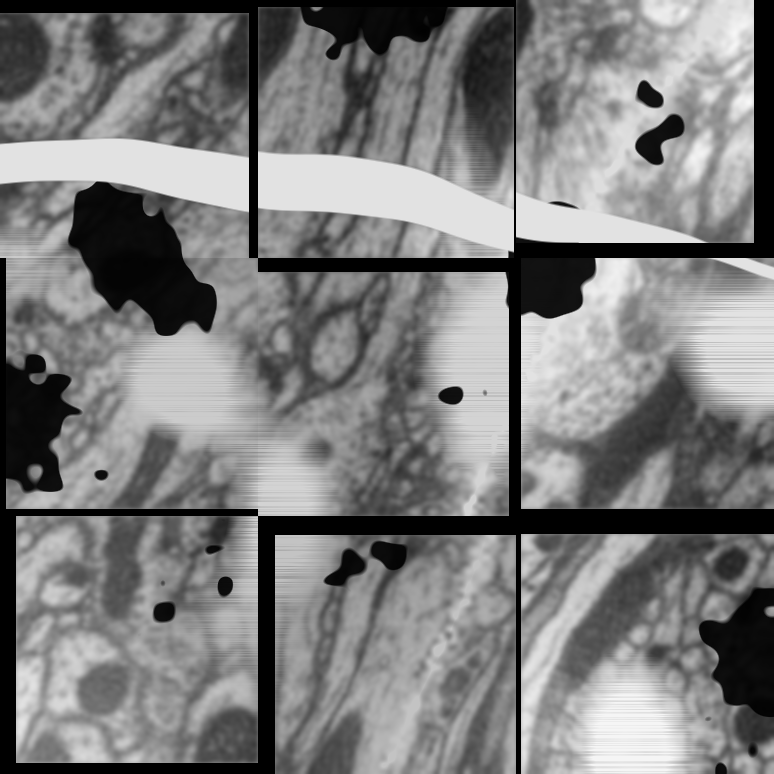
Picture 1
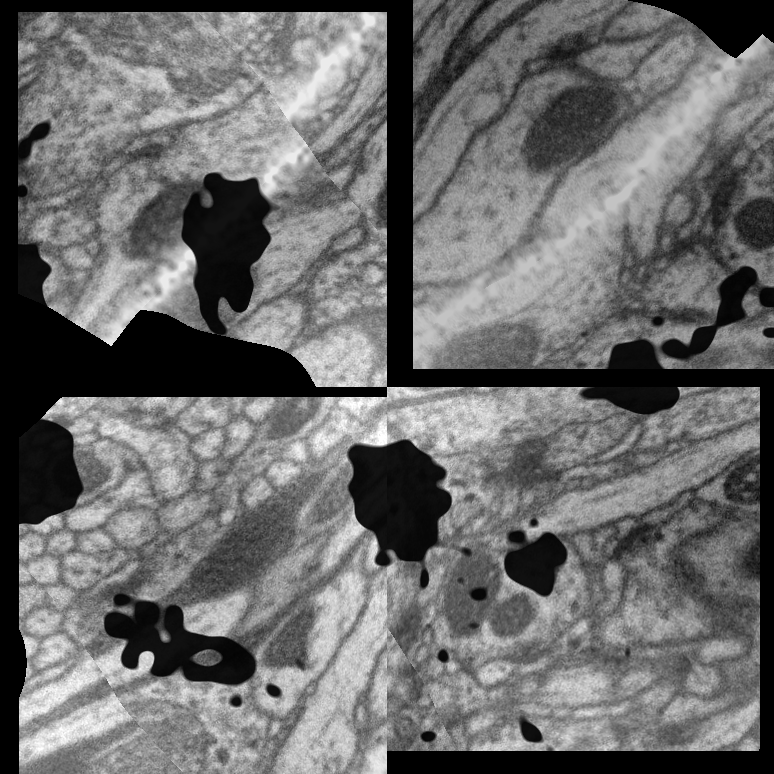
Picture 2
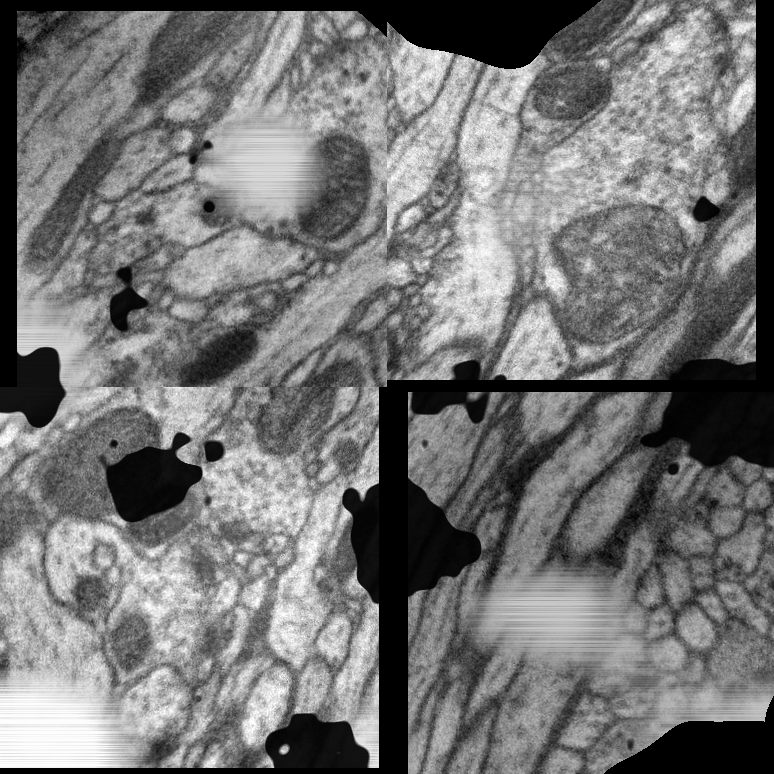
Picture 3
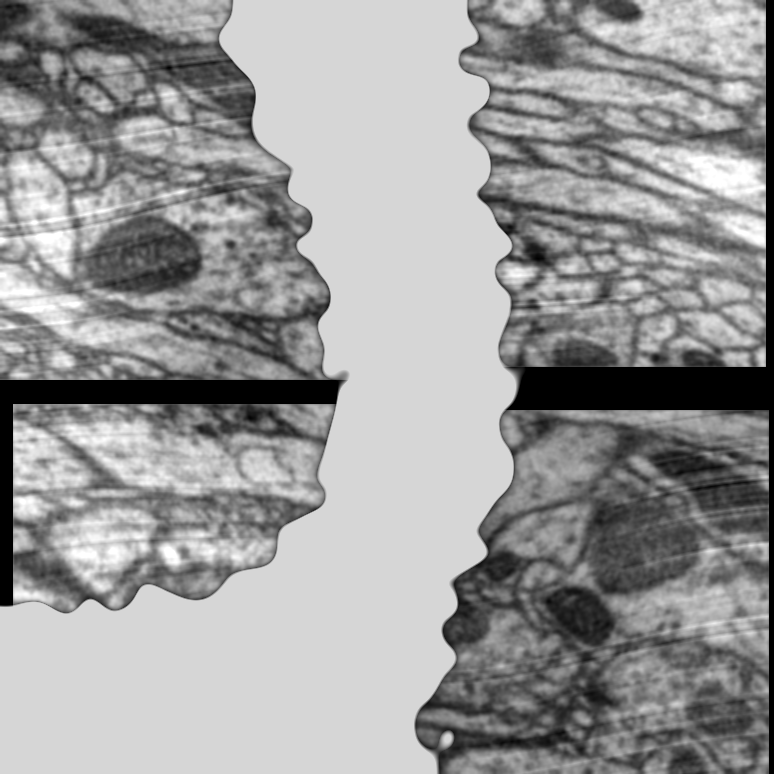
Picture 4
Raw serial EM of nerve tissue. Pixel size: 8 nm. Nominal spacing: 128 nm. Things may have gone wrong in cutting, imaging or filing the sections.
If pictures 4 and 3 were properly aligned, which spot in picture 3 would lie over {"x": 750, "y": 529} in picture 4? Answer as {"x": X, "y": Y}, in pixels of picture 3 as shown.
{"x": 152, "y": 381}

